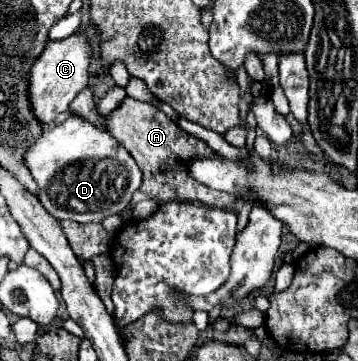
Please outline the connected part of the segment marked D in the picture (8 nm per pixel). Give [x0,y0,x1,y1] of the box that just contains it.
[26,114,142,222]

